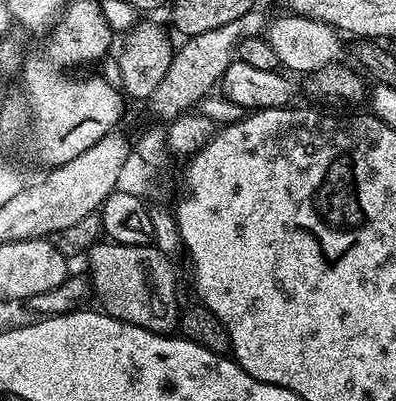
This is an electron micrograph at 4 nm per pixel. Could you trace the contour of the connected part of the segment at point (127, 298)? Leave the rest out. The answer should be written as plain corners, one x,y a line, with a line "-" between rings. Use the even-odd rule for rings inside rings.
106,239
91,247
88,254
90,265
94,268
90,273
93,282
93,296
103,305
105,316
115,317
118,321
132,323
136,327
144,327
153,333
169,334
170,329
179,324
180,304
178,305
178,281
174,278
175,263
169,256
161,253
153,244
148,245
116,245

